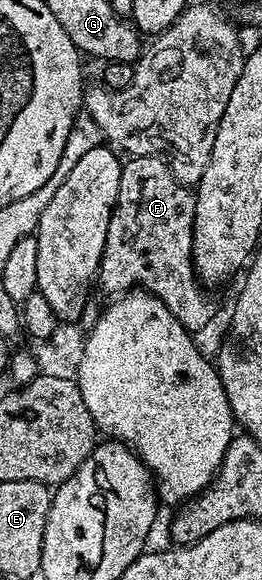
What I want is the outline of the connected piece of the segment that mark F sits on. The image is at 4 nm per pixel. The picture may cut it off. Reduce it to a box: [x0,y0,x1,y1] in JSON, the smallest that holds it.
[97,155,214,333]

